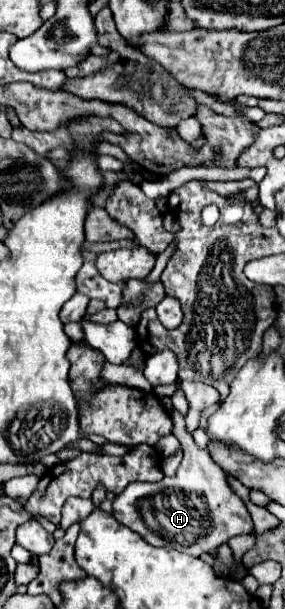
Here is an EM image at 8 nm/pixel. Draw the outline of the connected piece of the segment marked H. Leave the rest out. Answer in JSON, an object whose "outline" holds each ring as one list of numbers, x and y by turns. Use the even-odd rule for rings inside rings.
{"outline":[[172,412,172,434,180,440,184,458,172,478,162,478,160,482,132,484,124,494,118,494,112,502,112,516,138,532,150,546,174,548,192,556,200,556,220,544,226,544,238,534,250,534,254,524,240,496,232,492,226,484,224,470,210,458,206,448,200,448,192,434,186,430,184,414]]}

